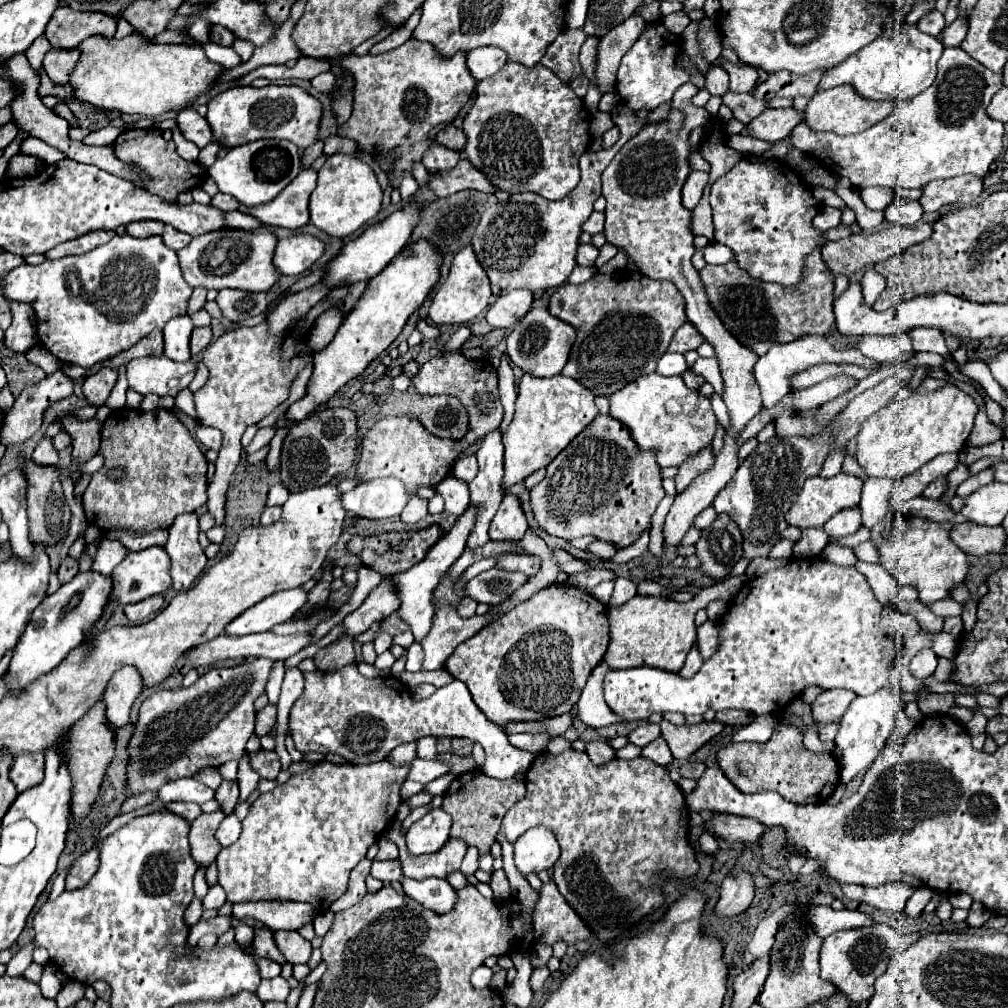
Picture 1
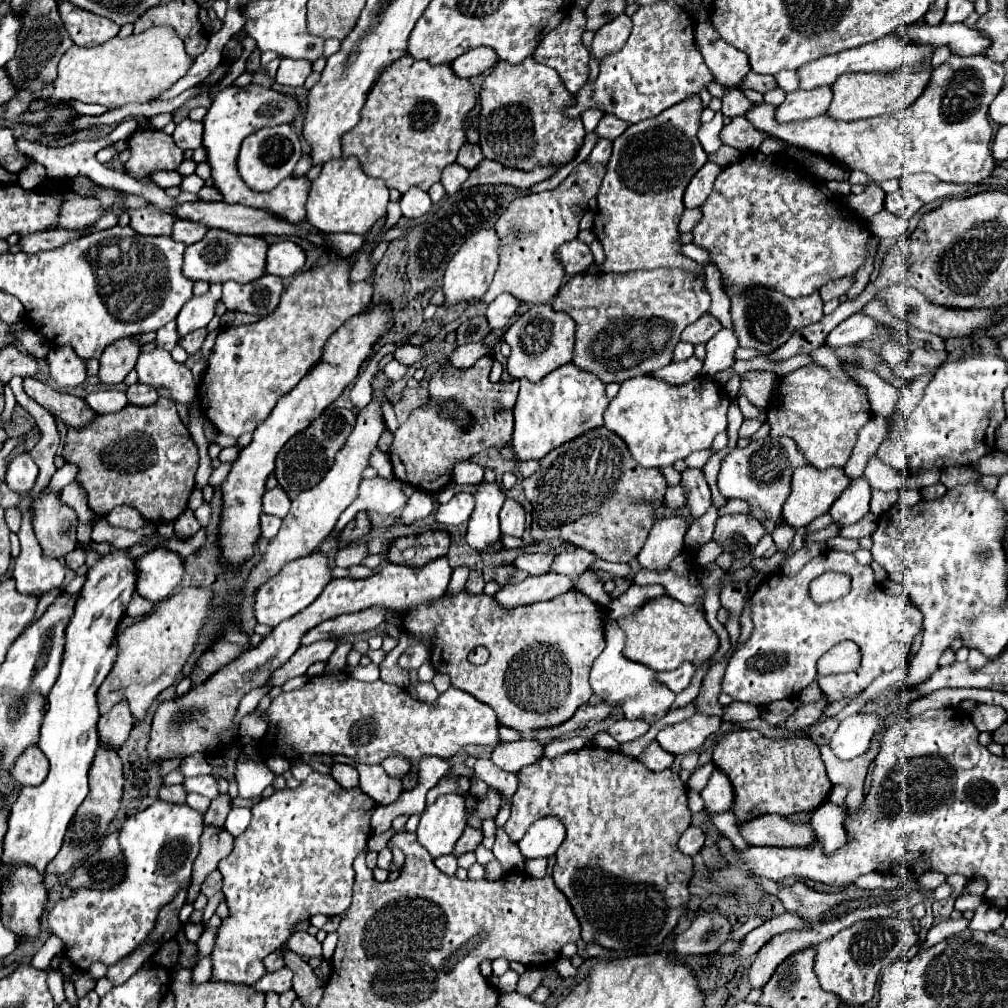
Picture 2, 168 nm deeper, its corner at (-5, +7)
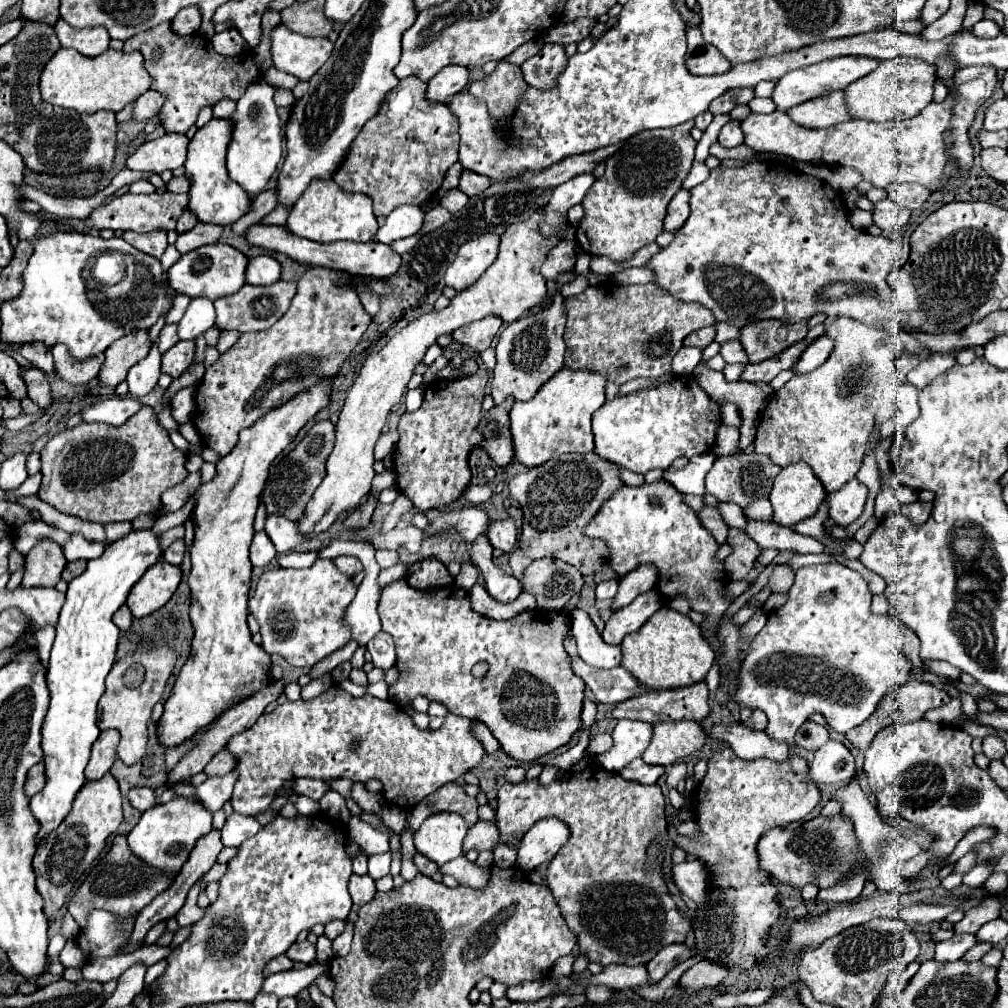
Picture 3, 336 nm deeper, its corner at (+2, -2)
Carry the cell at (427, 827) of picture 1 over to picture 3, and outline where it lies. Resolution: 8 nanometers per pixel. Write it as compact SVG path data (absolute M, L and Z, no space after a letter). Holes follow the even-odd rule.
M436 812L430 814L414 832L414 844L420 854L442 866L462 854L462 840L466 832L468 824L460 814Z

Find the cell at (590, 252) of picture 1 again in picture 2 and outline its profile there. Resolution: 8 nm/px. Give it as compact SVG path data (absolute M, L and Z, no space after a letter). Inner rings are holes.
M579 239L559 245L559 249L555 251L555 259L563 265L567 275L583 273L593 263L593 255L591 255L589 245L585 245Z

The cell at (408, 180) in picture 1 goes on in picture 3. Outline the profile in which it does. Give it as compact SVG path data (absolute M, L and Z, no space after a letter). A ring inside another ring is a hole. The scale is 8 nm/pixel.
M412 204L398 206L396 210L392 210L392 214L388 214L385 224L380 227L375 238L378 238L381 243L390 244L394 240L419 232L422 222L424 222L424 212L420 210L420 206L412 206Z

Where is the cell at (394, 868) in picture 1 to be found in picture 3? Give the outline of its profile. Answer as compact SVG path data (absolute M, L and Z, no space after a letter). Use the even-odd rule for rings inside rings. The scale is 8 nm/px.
M390 852L388 854L376 854L368 858L368 874L378 880L390 872Z

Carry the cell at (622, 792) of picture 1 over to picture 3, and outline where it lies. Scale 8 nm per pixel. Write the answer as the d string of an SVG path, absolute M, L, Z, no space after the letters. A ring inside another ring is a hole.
M590 762L584 770L572 770L566 778L556 778L550 784L540 784L538 778L518 784L506 782L498 790L498 800L500 804L496 810L496 828L500 842L524 836L538 820L550 816L562 820L570 828L568 842L548 864L546 884L560 906L568 928L578 940L580 954L590 962L604 962L602 966L608 966L612 962L626 966L648 964L664 946L686 940L686 934L692 926L670 898L662 868L664 850L670 836L666 822L666 800L658 784L646 786L634 780L624 780L618 772L608 772L598 762ZM654 840L660 844L660 856L656 864L648 868L648 846Z

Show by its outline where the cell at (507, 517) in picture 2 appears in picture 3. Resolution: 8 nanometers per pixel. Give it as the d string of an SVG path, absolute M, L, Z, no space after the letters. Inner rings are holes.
M512 518L506 520L494 520L488 530L488 540L494 548L500 548L502 552L510 552L516 544L516 524Z

